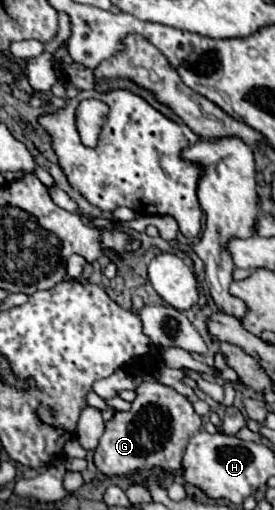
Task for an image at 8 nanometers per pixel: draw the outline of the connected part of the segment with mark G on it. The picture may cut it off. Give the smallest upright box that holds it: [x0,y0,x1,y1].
[95,383,201,477]

